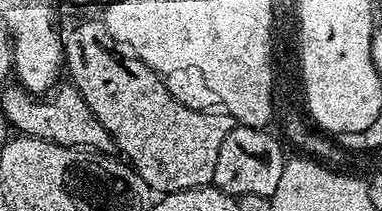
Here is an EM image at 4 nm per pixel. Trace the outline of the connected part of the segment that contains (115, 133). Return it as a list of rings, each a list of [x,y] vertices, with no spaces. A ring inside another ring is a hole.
[[[104,20],[85,21],[82,25],[75,26],[70,33],[66,32],[64,34],[63,44],[65,47],[64,68],[67,70],[67,77],[69,73],[68,80],[77,88],[79,95],[87,103],[87,107],[91,107],[91,111],[95,111],[95,119],[99,119],[99,123],[103,123],[103,127],[107,127],[116,152],[120,154],[128,164],[133,166],[133,170],[140,175],[143,179],[143,183],[147,183],[147,187],[153,189],[154,194],[164,195],[167,193],[187,191],[188,189],[203,189],[212,182],[213,176],[215,175],[215,162],[219,159],[219,147],[223,147],[223,139],[227,139],[227,135],[231,135],[231,131],[235,128],[235,122],[231,114],[224,111],[202,111],[200,108],[192,109],[183,103],[179,103],[179,99],[175,99],[175,95],[171,95],[171,91],[166,87],[163,78],[161,78],[154,69],[147,67],[132,55],[125,56],[125,58],[120,57],[120,55],[116,53],[118,50],[114,48],[115,42],[107,31]]]

